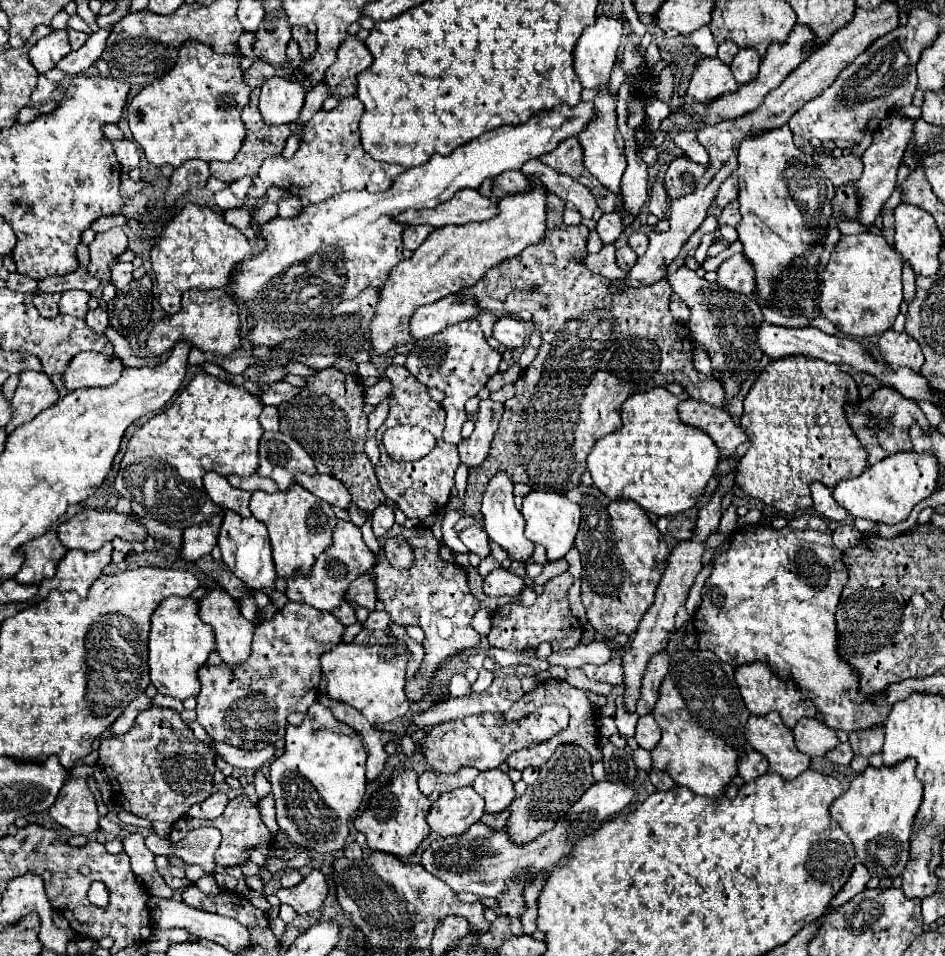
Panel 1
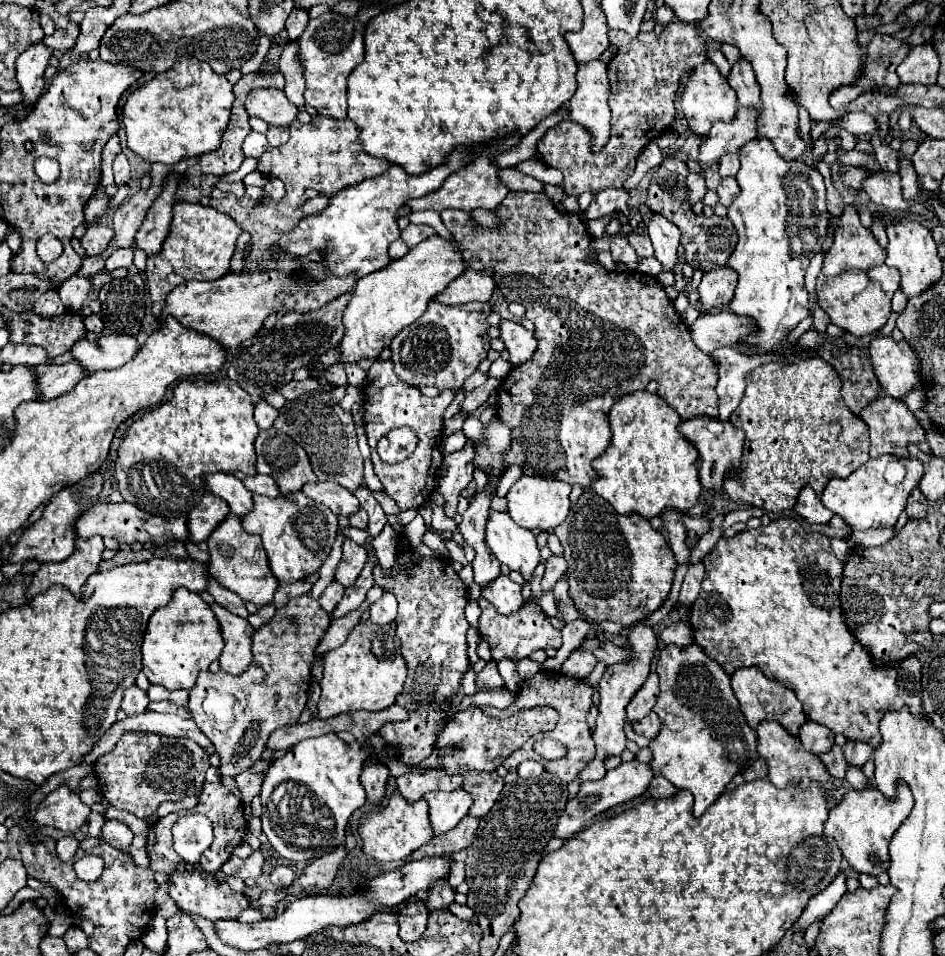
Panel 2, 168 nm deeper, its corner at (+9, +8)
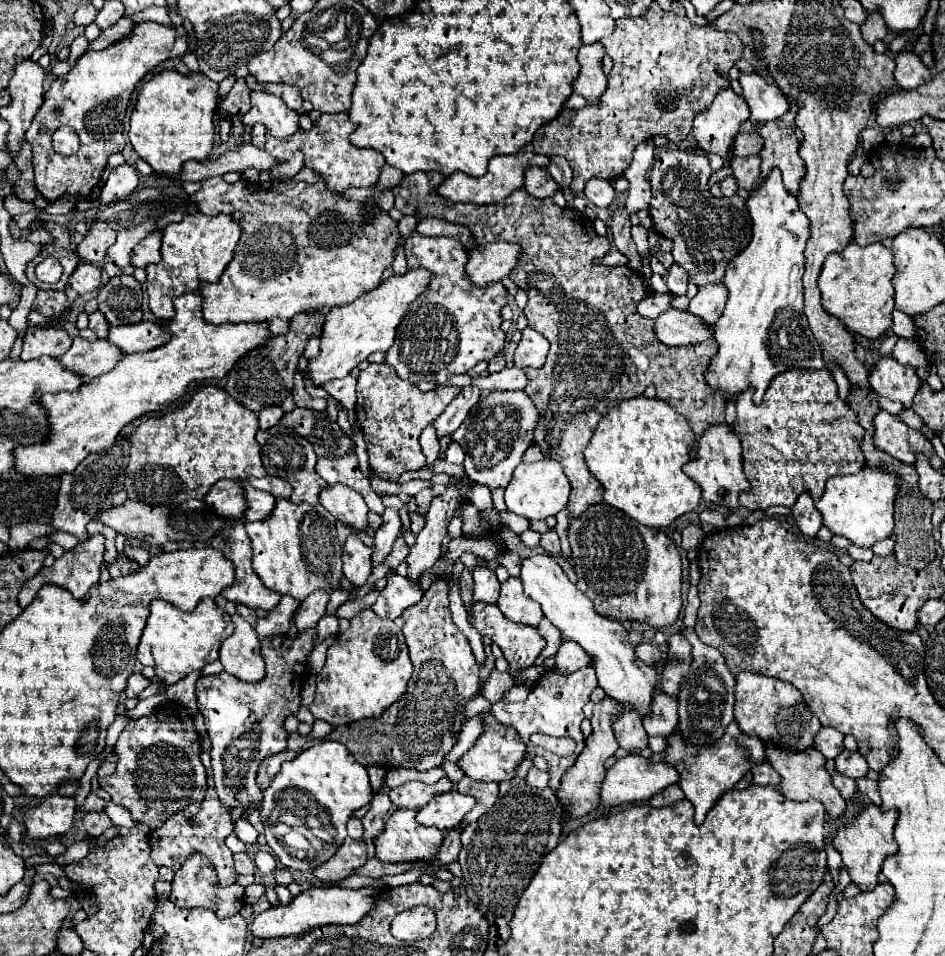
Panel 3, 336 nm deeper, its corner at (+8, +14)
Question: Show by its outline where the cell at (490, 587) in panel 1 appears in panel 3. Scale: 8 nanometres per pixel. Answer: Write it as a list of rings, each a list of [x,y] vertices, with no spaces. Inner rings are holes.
[[[508,578],[502,584],[498,608],[508,620],[526,626],[538,626],[540,620],[544,618],[540,604],[524,594],[522,582],[518,578]]]

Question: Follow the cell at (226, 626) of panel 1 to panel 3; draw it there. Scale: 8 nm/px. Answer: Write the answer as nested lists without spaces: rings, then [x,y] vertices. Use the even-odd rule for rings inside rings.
[[[232,616],[236,632],[222,642],[220,662],[224,670],[242,682],[260,682],[266,676],[266,664],[260,654],[260,642],[254,628],[242,618]]]

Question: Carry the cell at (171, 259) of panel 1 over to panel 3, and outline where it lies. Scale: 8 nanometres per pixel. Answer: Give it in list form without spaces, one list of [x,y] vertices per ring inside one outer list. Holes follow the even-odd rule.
[[[190,214],[178,224],[170,224],[162,232],[162,260],[146,268],[146,284],[150,310],[158,320],[172,320],[174,304],[172,300],[186,292],[198,292],[202,282],[218,282],[224,268],[230,264],[234,246],[240,238],[240,226],[232,216],[204,216]]]

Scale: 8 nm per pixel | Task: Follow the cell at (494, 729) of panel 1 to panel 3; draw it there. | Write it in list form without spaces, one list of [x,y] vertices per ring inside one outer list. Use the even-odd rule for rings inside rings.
[[[492,714],[484,716],[484,732],[476,740],[476,744],[460,758],[458,766],[464,770],[466,776],[478,782],[502,782],[502,780],[512,780],[516,776],[516,768],[526,756],[526,746],[520,742],[518,734],[512,728],[502,726],[492,718]]]

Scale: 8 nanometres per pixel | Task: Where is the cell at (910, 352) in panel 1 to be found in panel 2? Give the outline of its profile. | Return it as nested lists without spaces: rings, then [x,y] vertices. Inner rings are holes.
[[[875,336],[869,350],[883,390],[893,398],[903,398],[919,380],[919,360],[909,342],[895,342],[891,336]]]

